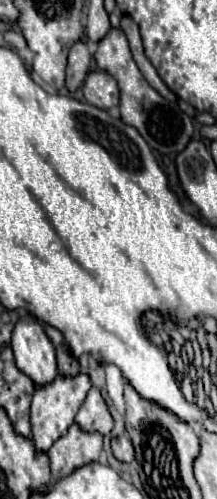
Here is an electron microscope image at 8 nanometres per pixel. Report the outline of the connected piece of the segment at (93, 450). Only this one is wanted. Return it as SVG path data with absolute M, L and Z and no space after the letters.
M70 426L68 434L54 442L48 450L52 482L58 482L78 470L84 464L98 462L102 452L102 436L100 434L86 434L78 430L78 426Z

